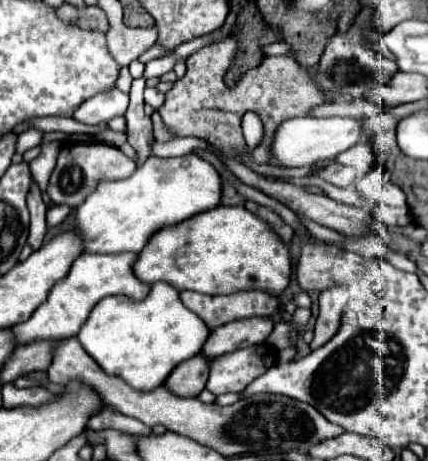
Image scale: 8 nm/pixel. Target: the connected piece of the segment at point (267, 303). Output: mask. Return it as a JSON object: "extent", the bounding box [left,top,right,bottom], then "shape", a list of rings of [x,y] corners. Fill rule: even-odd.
{"extent":[181,290,281,328],"shape":[[[185,290],[181,292],[181,300],[189,310],[201,316],[209,328],[217,328],[249,316],[273,316],[281,306],[279,298],[259,290],[235,292],[229,296],[207,296]]]}

